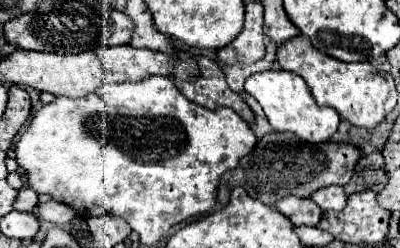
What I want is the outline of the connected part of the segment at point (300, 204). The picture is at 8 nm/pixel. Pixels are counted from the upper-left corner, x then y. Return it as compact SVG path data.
M283 198L277 202L277 210L285 214L293 226L317 226L321 220L321 208L313 200L303 198Z

